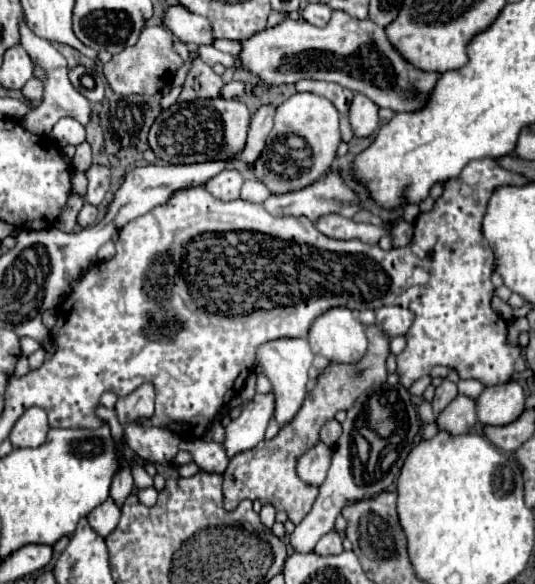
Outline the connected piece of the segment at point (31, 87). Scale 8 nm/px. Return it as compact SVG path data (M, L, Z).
M31 78L23 88L21 88L23 96L27 102L39 102L39 98L43 96L43 82L39 78Z

